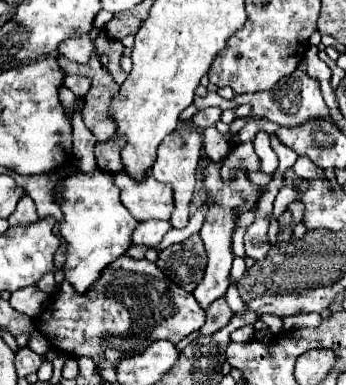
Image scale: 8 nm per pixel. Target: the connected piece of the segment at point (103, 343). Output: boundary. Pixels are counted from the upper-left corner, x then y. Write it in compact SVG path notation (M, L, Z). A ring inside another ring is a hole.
M121 255L113 265L105 267L105 273L101 273L89 293L79 295L63 281L47 311L35 319L39 333L51 341L53 349L71 357L91 357L97 365L103 361L117 365L121 357L133 357L157 339L179 343L189 333L201 329L203 323L205 311L191 293L169 281L157 269L157 263L129 255ZM51 323L57 325L57 331L49 329Z

